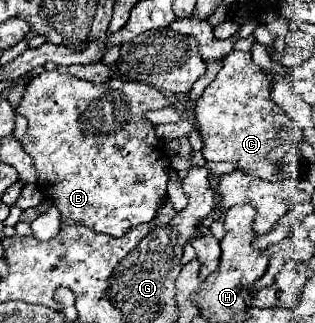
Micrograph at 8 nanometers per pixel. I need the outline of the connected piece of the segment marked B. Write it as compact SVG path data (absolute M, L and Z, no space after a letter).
M43 70L41 74L37 74L35 78L31 78L31 82L27 84L27 92L17 108L19 114L23 114L29 120L27 132L21 138L21 144L25 148L25 152L33 158L33 166L37 170L37 182L41 192L45 192L45 196L49 196L49 200L55 204L55 208L61 212L61 218L65 224L75 224L75 222L83 222L87 228L119 238L123 236L129 228L139 226L143 222L149 222L155 218L159 202L163 202L163 198L167 198L167 156L169 150L163 148L163 142L157 138L155 134L155 126L145 118L147 110L155 110L155 108L163 108L169 106L169 100L153 86L141 84L141 82L131 82L131 80L121 80L121 78L111 78L107 84L91 84L85 80L79 80L75 76L67 76L67 74L59 74L57 70Z

